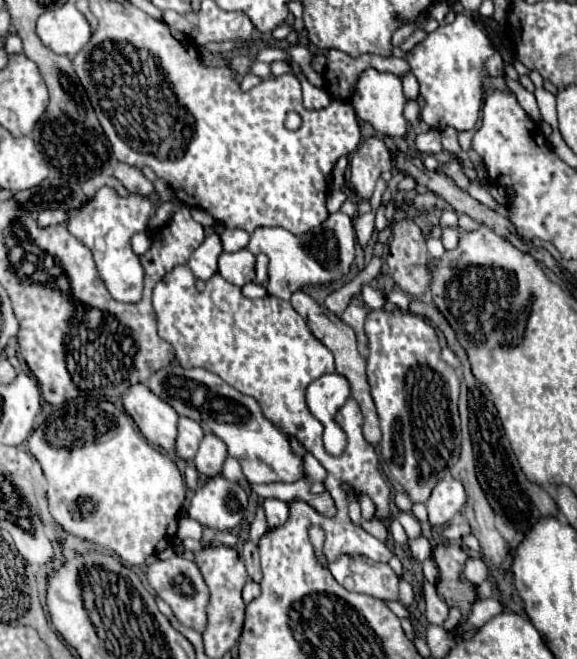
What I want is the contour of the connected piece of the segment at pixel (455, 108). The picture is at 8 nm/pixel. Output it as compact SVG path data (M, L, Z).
M458 13L452 23L440 25L436 31L428 33L428 37L404 57L420 83L420 95L424 99L420 115L428 127L454 127L458 131L470 131L476 127L486 95L484 79L490 77L486 61L492 55L494 49L488 35L474 19Z

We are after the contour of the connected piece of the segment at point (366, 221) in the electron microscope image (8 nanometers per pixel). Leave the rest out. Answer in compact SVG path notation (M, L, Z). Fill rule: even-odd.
M354 213L352 223L356 231L356 241L364 249L374 235L374 213Z

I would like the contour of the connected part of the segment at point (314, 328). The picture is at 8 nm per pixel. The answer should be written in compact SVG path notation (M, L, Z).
M304 291L294 293L292 299L290 299L290 303L292 303L292 307L304 317L304 321L306 321L308 329L312 331L312 335L332 351L332 355L334 355L334 359L336 359L336 371L348 379L350 389L352 389L352 397L358 401L358 405L360 405L360 409L362 409L362 415L364 415L364 419L366 419L366 421L364 421L364 437L366 437L366 441L368 441L370 445L378 445L380 439L382 439L382 433L380 433L380 427L378 427L378 415L376 415L376 407L374 407L374 401L372 401L372 395L370 395L368 377L366 377L366 359L362 359L362 355L358 353L354 331L352 331L340 317L336 317L336 315L334 315L332 311L328 311L326 307L318 305L318 303L316 303L308 293L304 293Z

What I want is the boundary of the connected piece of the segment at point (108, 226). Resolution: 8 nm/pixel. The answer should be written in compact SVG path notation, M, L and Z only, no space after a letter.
M102 187L98 195L84 207L70 211L70 219L66 223L68 231L92 251L98 275L116 301L136 303L142 297L144 269L140 265L138 255L134 255L130 247L130 237L148 227L150 215L152 215L152 203L146 197L140 195L120 197L110 187Z

